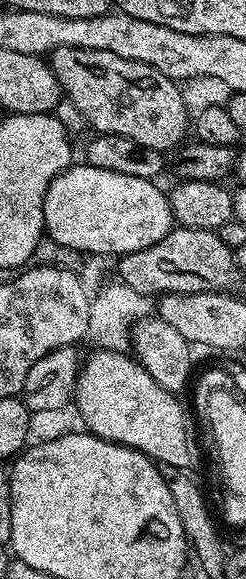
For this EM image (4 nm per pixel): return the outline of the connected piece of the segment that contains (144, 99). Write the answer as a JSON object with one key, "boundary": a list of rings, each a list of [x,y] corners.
{"boundary":[[[60,47],[57,51],[51,52],[50,66],[54,77],[58,77],[63,98],[78,109],[79,113],[82,113],[82,117],[85,119],[87,126],[91,128],[92,131],[94,129],[93,132],[101,135],[117,135],[118,137],[129,138],[130,141],[136,142],[140,147],[149,147],[150,149],[163,153],[171,152],[185,142],[186,136],[184,136],[184,134],[186,134],[187,131],[189,134],[190,131],[190,111],[188,115],[188,107],[184,104],[184,95],[180,92],[181,84],[177,82],[177,80],[158,73],[158,69],[154,69],[142,61],[130,61],[126,57],[118,57],[118,53],[110,53],[106,49],[82,49],[81,47]]]}

